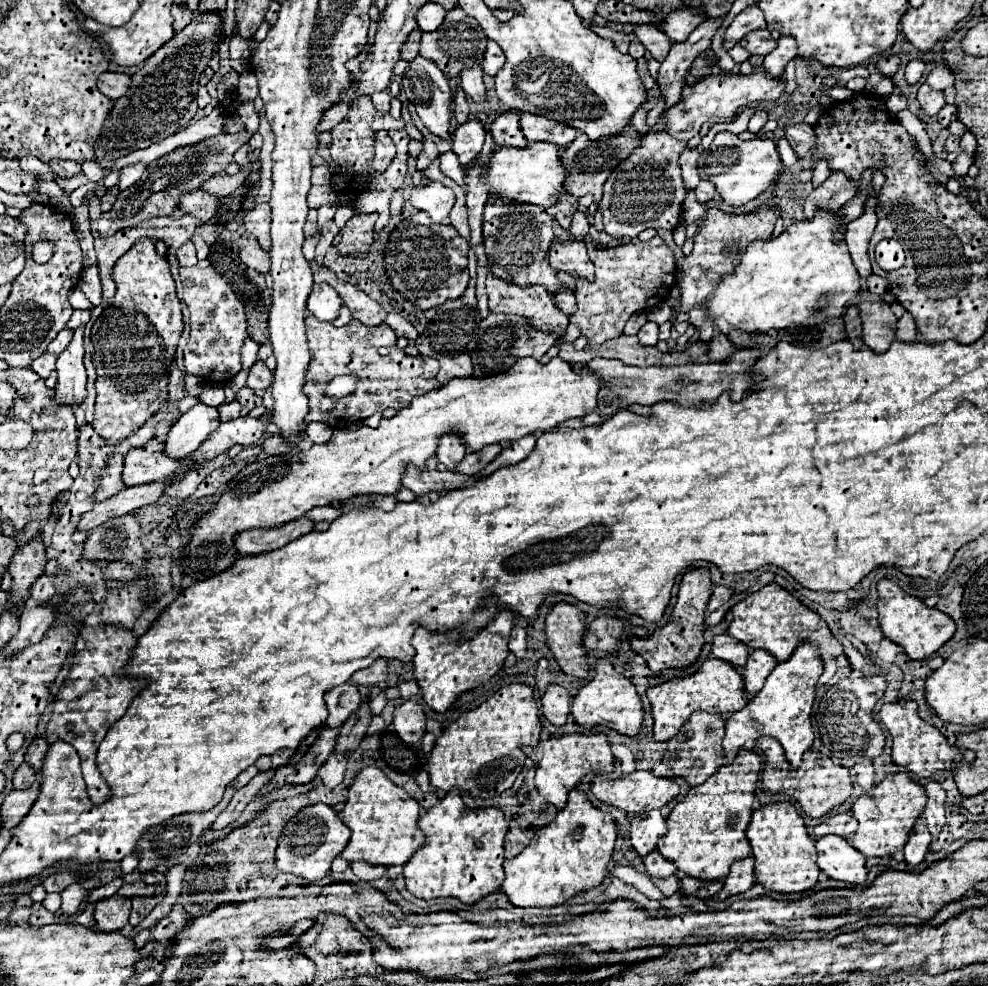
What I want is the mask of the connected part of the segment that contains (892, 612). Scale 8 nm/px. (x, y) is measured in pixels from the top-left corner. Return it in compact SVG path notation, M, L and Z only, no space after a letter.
M886 578L878 582L878 614L878 624L884 636L902 646L912 660L932 656L944 642L952 638L956 630L956 624L950 616L946 616L938 608L928 608L922 600L906 594L902 588L898 588L892 580Z

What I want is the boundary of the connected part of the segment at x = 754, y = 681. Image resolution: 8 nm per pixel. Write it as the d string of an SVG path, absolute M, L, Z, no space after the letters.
M752 650L748 662L746 662L744 670L742 670L746 692L750 692L750 694L760 692L762 686L764 686L764 680L776 668L776 664L778 664L778 660L770 652Z

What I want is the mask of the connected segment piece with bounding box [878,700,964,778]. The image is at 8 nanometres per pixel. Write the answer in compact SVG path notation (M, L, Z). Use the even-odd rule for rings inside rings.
M896 700L890 704L884 704L878 712L880 720L884 722L884 726L888 728L894 744L892 744L892 762L896 762L898 766L908 768L910 772L918 774L918 776L932 776L936 770L950 770L956 768L962 760L964 760L964 750L950 746L946 736L934 728L932 724L928 724L926 720L922 720L918 716L918 708L916 702L912 700Z

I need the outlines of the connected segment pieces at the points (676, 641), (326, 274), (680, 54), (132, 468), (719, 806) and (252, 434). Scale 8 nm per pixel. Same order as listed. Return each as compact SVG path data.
M694 568L694 570L688 570L684 576L682 576L682 582L680 582L680 588L678 588L678 596L676 596L676 604L672 608L672 614L670 614L670 620L654 630L650 634L650 638L636 638L636 636L630 636L628 642L632 646L634 652L638 652L646 664L652 668L652 670L666 670L666 668L684 668L684 666L690 666L700 650L702 650L702 644L704 644L704 638L702 638L702 632L704 632L704 612L706 612L706 604L708 604L708 598L712 594L712 582L710 582L710 574L708 574L708 568Z
M320 266L318 272L314 272L314 282L328 282L328 284L332 284L332 288L336 288L336 292L340 294L344 304L350 308L352 316L356 320L360 320L362 324L376 326L376 324L384 322L384 318L386 318L384 308L376 300L372 300L366 292L362 292L362 290L354 288L352 284L340 280L330 268Z
M706 20L702 22L686 42L672 44L668 58L660 66L660 76L658 76L658 88L662 90L662 96L666 98L666 106L676 104L682 98L682 86L684 86L684 76L688 68L692 66L694 58L710 48L710 40L720 26L722 20Z
M132 448L124 460L122 480L126 486L150 484L152 480L164 480L180 468L180 460L164 456L164 452L146 452L144 448Z
M742 748L732 764L720 766L704 784L692 786L688 794L674 804L668 816L668 832L658 840L658 852L676 862L678 870L688 876L702 880L728 876L732 862L750 854L750 844L744 832L752 816L760 770L762 758L754 750Z
M240 416L236 420L222 422L220 428L216 432L212 432L208 436L208 440L194 452L194 456L186 458L186 462L192 462L192 458L194 458L194 466L198 468L204 462L216 458L218 454L230 450L234 444L242 444L242 446L256 444L256 440L260 440L262 434L264 434L264 426L258 418Z

